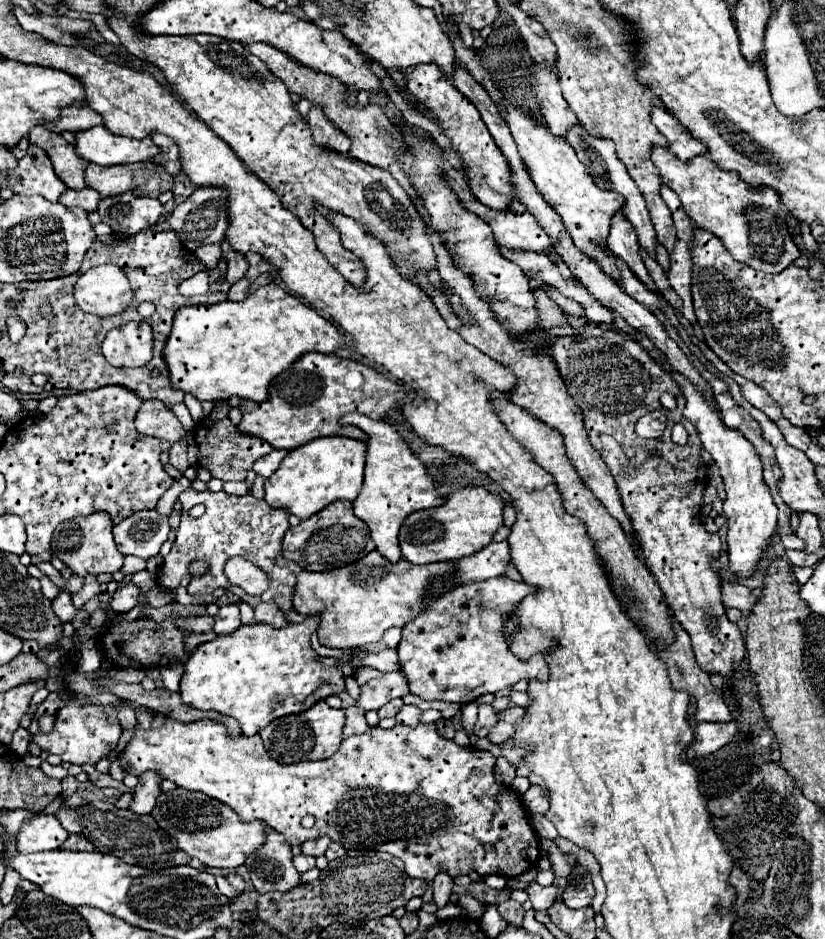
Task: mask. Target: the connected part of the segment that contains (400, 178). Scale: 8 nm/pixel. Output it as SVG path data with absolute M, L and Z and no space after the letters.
M254 42L254 44L246 44L246 50L252 52L254 56L258 56L274 76L278 76L286 88L290 92L296 92L298 96L304 96L308 98L312 104L320 104L324 108L324 114L344 132L348 134L348 138L352 140L352 148L350 148L350 154L362 162L368 162L372 166L378 166L378 168L384 168L388 170L396 182L400 186L404 186L404 190L408 192L408 196L414 200L418 212L428 218L428 212L426 208L420 204L418 196L416 196L416 190L412 188L408 176L400 170L400 166L396 164L396 158L394 158L394 152L402 146L400 144L400 138L398 138L398 130L394 126L394 122L382 112L380 106L376 104L368 104L368 106L350 106L346 100L348 100L348 92L346 92L346 86L340 84L336 78L332 78L330 74L320 74L320 72L314 72L310 70L308 66L300 66L300 62L296 62L294 58L290 58L288 54L280 52L278 48L274 48L272 44L260 44L260 42Z

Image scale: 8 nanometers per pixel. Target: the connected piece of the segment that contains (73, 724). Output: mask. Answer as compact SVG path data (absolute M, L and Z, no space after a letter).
M72 696L56 712L54 730L50 734L38 734L32 740L40 748L46 748L50 754L58 754L64 762L82 766L82 764L96 764L102 756L110 754L120 740L120 732L122 732L122 726L112 706L96 706L80 700L78 696Z

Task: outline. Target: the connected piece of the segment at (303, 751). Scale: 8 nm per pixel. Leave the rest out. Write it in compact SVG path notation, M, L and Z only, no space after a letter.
M320 700L310 710L272 720L258 734L264 740L266 752L274 760L278 760L280 764L294 764L294 762L302 762L302 760L330 758L340 748L340 742L344 738L342 728L344 728L344 710L330 708L324 700Z

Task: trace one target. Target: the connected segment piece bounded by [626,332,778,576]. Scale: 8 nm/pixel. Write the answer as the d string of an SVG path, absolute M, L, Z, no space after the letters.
M640 332L626 334L626 336L636 340L650 354L650 358L656 360L664 368L664 372L668 372L672 376L672 380L680 386L680 392L686 398L684 418L694 424L704 450L708 450L712 454L714 462L720 468L720 476L724 480L724 488L726 488L724 514L726 514L726 520L728 520L726 542L728 542L730 570L734 574L750 576L752 570L756 568L756 562L760 560L774 528L776 528L776 514L778 514L778 508L772 502L770 488L762 480L762 462L760 462L754 446L736 428L728 428L722 422L722 418L720 418L718 410L712 406L712 402L688 378L684 378L684 374L678 374L674 368L670 368L664 354L660 354L660 350L656 350L656 346L652 346L652 342L648 342L648 338L644 338Z

